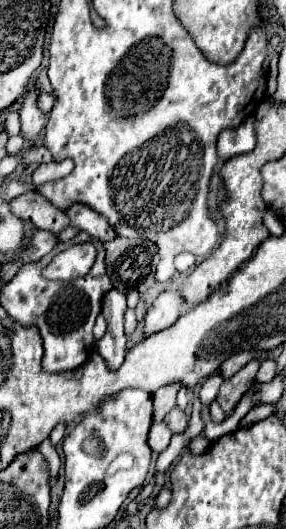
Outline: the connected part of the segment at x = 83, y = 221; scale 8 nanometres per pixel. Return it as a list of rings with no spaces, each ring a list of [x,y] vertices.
[[[73,204],[67,210],[67,216],[71,218],[71,226],[81,228],[83,232],[91,234],[93,238],[97,238],[101,242],[109,242],[109,240],[113,240],[117,236],[115,230],[111,228],[111,224],[107,222],[107,218],[97,214],[95,210],[91,210],[85,204]]]

